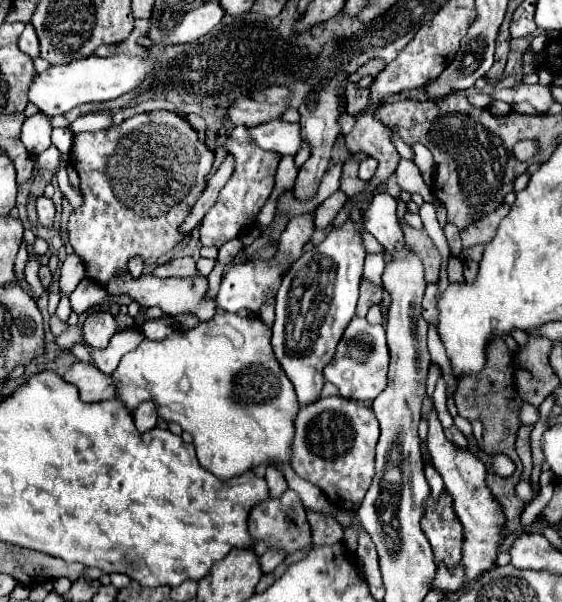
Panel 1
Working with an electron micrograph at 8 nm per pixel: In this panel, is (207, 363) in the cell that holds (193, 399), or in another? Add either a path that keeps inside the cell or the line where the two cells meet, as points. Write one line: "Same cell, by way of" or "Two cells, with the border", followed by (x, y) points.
Same cell, by way of (205, 385)

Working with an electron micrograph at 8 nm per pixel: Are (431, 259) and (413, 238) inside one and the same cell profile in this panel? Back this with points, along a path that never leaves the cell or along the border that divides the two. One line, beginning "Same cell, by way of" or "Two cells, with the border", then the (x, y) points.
Same cell, by way of (424, 249)

